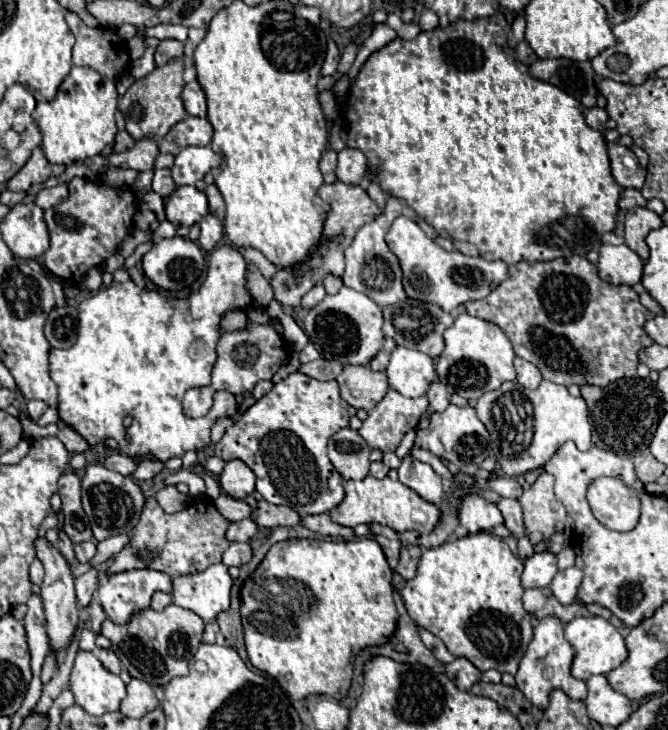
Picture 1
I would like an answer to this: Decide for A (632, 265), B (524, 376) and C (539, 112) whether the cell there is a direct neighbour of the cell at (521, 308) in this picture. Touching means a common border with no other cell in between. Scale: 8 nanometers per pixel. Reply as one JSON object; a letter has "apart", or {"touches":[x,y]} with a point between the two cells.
{"A":{"touches":[607,281]},"B":{"touches":[531,363]},"C":{"touches":[547,260]}}

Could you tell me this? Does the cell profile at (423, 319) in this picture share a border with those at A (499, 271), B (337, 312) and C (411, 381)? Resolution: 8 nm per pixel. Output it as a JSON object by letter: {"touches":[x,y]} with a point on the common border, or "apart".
{"A":{"touches":[431,303]},"B":{"touches":[382,324]},"C":{"touches":[418,350]}}

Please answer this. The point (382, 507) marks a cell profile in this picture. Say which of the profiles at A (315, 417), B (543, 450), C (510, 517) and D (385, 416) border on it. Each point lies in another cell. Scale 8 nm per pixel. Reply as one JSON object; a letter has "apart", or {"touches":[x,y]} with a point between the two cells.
{"A":{"touches":[341,500]},"B":"apart","C":"apart","D":"apart"}

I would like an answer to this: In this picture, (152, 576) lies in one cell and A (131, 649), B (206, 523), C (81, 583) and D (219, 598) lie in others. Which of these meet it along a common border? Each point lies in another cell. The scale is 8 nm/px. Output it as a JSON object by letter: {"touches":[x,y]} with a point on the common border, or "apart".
{"A":{"touches":[129,616]},"B":{"touches":[141,568]},"C":{"touches":[96,589]},"D":{"touches":[172,586]}}

